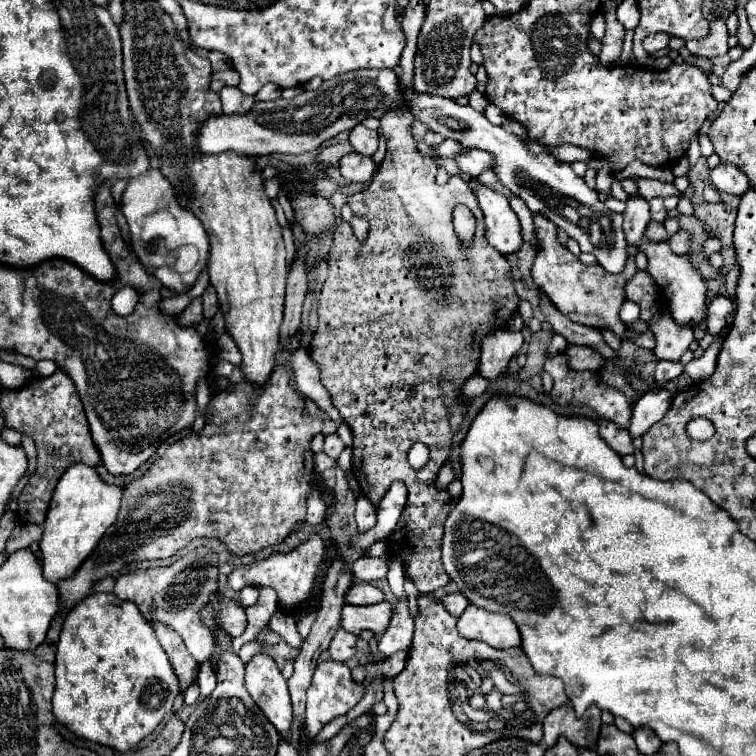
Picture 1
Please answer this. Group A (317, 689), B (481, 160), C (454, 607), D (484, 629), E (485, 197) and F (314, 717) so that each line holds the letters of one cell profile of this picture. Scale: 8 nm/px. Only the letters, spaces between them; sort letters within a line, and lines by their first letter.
A F
B
C
D
E

